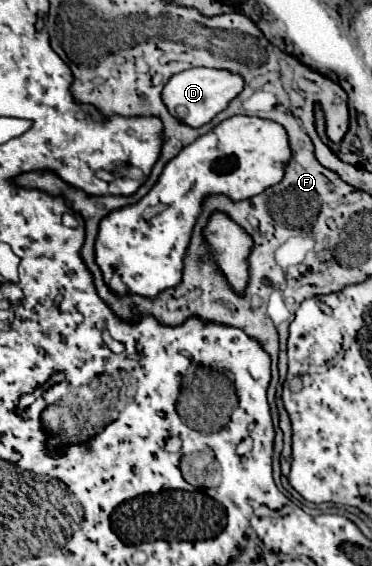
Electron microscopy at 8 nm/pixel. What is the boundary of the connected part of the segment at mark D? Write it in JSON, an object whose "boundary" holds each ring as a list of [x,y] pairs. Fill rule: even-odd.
{"boundary":[[[191,68],[179,74],[173,74],[169,82],[163,86],[163,104],[167,106],[169,114],[179,118],[183,124],[191,128],[199,128],[207,124],[215,114],[227,108],[227,104],[243,90],[243,78],[231,74],[227,70],[213,70],[213,68]]]}

